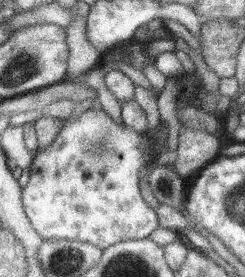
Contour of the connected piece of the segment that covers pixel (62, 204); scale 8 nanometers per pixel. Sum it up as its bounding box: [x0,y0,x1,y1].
[22,109,159,250]

